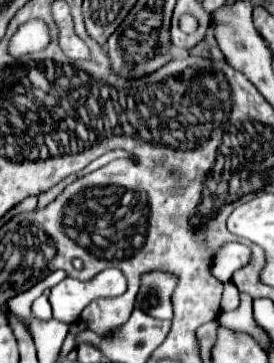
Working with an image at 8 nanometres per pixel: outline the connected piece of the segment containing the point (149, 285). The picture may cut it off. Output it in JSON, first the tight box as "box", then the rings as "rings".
{"box":[136,273,176,319],"rings":[[[148,273],[142,277],[142,287],[136,297],[136,305],[156,319],[172,319],[170,295],[176,287],[172,275]]]}

